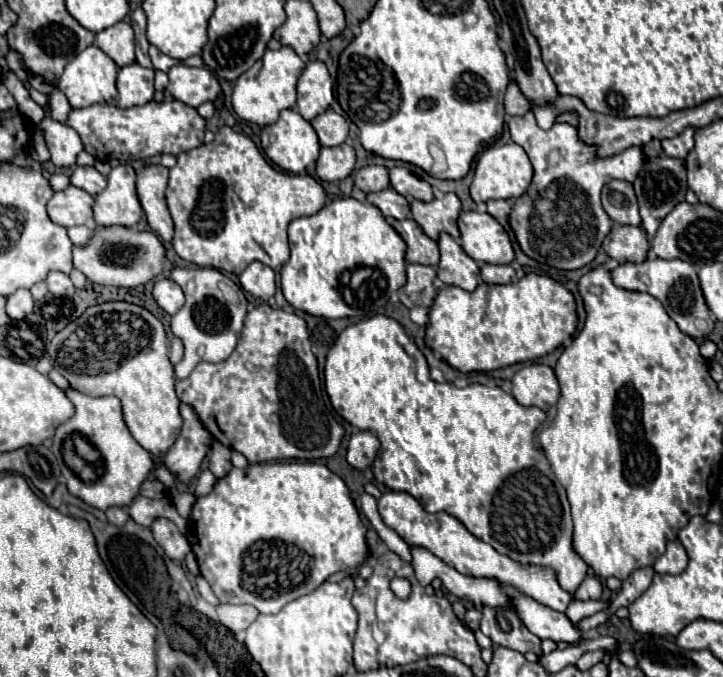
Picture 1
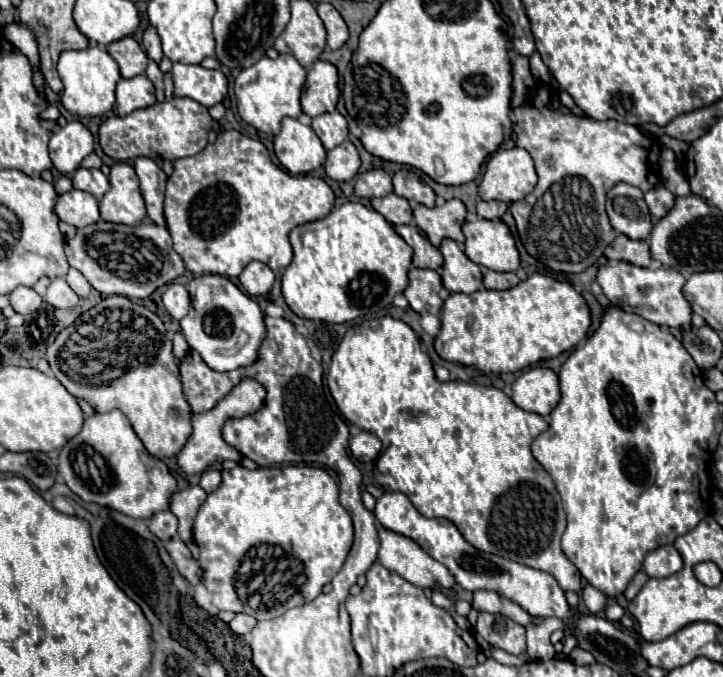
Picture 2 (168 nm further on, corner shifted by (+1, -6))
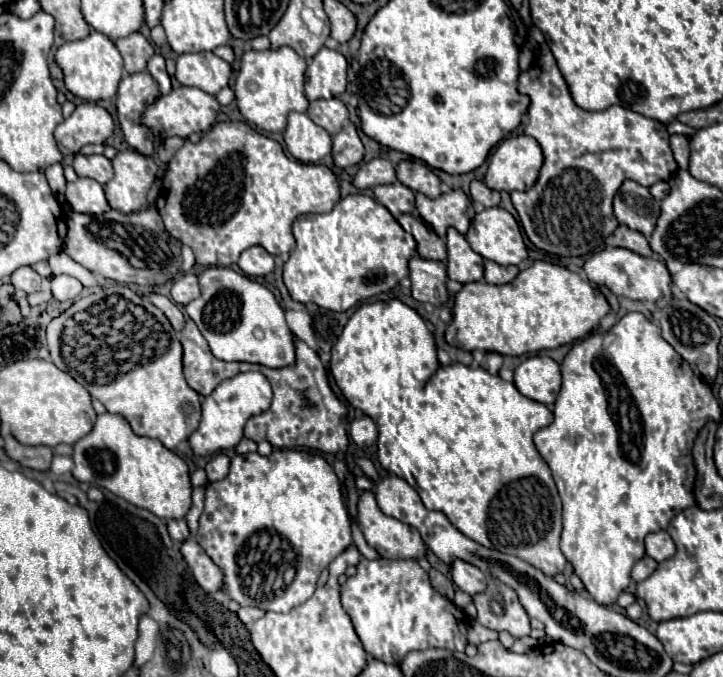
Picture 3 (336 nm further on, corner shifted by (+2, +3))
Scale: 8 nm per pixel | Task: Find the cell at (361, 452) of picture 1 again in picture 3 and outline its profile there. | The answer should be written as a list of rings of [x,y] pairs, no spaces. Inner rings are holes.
[[[370,416],[356,418],[352,422],[352,426],[350,426],[350,438],[362,448],[372,446],[376,442],[376,438],[378,438],[378,428],[376,428],[374,420]]]

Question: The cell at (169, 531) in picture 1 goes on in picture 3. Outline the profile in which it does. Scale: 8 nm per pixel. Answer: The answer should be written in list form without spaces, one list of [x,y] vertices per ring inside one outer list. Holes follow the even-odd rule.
[[[188,538],[188,542],[182,544],[180,552],[186,558],[200,588],[204,588],[206,592],[214,592],[214,594],[224,588],[222,570],[212,562],[212,558],[208,558],[208,554],[200,548],[200,544],[194,538]]]

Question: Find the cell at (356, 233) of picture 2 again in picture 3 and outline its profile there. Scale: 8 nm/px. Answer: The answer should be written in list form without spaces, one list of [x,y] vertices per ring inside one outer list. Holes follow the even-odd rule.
[[[350,194],[342,198],[328,214],[304,214],[294,222],[296,248],[284,264],[284,284],[290,296],[302,304],[316,304],[326,310],[346,312],[358,302],[376,294],[392,290],[408,276],[408,262],[416,252],[416,240],[408,234],[384,206],[364,194]]]

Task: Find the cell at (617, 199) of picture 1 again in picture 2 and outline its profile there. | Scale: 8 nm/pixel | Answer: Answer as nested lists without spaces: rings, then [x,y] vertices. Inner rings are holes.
[[[617,183],[607,193],[605,211],[613,229],[629,239],[647,239],[651,233],[653,219],[643,201],[643,191],[633,185]]]

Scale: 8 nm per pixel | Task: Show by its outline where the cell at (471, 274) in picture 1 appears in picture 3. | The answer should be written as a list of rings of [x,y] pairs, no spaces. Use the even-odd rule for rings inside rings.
[[[448,228],[448,278],[466,282],[478,282],[484,276],[484,258],[476,254],[466,238],[456,230]]]

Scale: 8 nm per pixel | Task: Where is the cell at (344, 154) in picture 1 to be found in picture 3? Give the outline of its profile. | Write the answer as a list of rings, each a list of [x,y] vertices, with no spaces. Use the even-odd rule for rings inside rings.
[[[354,124],[344,126],[344,130],[340,130],[336,136],[332,136],[332,142],[334,142],[332,158],[334,158],[336,166],[346,168],[346,166],[354,166],[354,164],[362,162],[364,144],[362,144]]]

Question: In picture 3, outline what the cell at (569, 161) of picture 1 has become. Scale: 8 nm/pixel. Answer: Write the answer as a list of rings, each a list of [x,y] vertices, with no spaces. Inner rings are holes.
[[[542,44],[538,48],[534,66],[520,74],[518,90],[530,96],[528,122],[524,126],[524,134],[536,138],[544,150],[544,166],[536,184],[526,192],[512,192],[512,204],[520,216],[522,228],[534,246],[550,254],[592,254],[602,248],[606,236],[612,234],[618,226],[618,220],[612,212],[612,198],[626,178],[632,178],[642,186],[652,186],[660,180],[670,180],[672,174],[678,170],[678,164],[670,150],[670,134],[666,130],[666,124],[646,118],[624,106],[610,106],[600,112],[588,112],[576,106],[548,44]]]

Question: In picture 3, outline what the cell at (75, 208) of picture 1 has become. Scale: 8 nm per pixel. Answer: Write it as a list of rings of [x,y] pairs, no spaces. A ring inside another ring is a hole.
[[[78,178],[66,186],[66,200],[74,212],[100,216],[110,210],[104,186],[92,178]]]

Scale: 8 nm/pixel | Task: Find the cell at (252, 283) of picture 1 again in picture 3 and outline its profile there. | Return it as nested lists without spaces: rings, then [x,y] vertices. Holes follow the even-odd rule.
[[[250,246],[248,250],[244,250],[240,254],[238,266],[242,268],[244,274],[258,278],[258,276],[266,276],[268,272],[274,270],[274,256],[268,254],[262,246]]]

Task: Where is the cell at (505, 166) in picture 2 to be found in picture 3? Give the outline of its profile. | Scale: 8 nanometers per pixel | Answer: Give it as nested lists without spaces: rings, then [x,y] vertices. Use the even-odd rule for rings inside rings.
[[[532,136],[506,138],[492,152],[484,182],[492,190],[528,190],[538,180],[542,162],[542,148]]]

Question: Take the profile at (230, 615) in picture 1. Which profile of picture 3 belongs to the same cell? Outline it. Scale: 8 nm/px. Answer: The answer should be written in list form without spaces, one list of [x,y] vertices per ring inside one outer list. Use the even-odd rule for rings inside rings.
[[[240,608],[238,610],[238,618],[246,624],[246,626],[250,626],[252,622],[256,622],[258,618],[262,618],[266,612],[264,610],[260,610],[260,608]]]

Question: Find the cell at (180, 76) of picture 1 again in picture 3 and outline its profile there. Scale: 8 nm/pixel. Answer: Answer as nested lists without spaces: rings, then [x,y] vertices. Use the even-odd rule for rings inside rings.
[[[214,52],[182,54],[176,60],[176,80],[182,86],[194,86],[208,94],[216,94],[230,80],[232,68]]]

